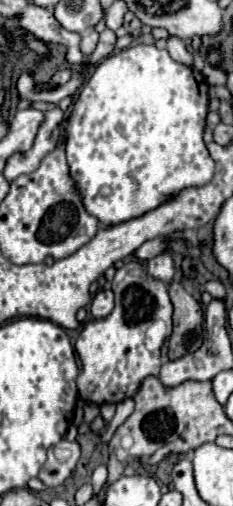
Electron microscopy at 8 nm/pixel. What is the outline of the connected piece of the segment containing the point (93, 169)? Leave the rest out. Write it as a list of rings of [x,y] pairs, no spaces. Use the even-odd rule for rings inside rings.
[[[132,45],[128,49],[122,49],[118,53],[112,53],[110,57],[106,57],[96,69],[94,73],[86,79],[86,83],[82,85],[76,101],[74,101],[74,109],[66,121],[66,161],[68,161],[68,171],[72,181],[76,183],[78,195],[84,203],[84,209],[98,219],[100,225],[104,227],[112,227],[112,225],[120,225],[126,223],[130,219],[142,217],[144,213],[160,207],[162,203],[166,203],[168,199],[172,199],[174,195],[178,195],[182,189],[188,187],[200,187],[206,185],[212,177],[214,177],[214,161],[202,141],[202,133],[204,133],[204,121],[206,121],[206,113],[208,113],[208,83],[206,77],[196,71],[194,67],[182,65],[178,61],[174,61],[170,57],[170,53],[166,49],[158,49],[156,45]],[[100,187],[110,187],[112,193],[108,197],[100,195]]]

